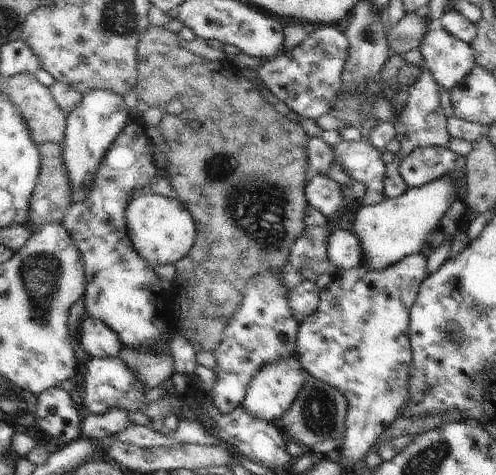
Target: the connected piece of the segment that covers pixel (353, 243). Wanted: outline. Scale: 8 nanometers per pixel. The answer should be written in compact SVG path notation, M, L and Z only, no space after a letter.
M338 228L328 236L328 258L338 268L350 269L363 264L364 253L358 236L352 231Z

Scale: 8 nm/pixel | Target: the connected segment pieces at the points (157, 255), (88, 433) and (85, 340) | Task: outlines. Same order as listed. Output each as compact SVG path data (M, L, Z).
M152 192L140 194L129 202L124 216L126 216L126 232L132 240L134 250L155 267L175 264L184 258L194 246L194 240L198 236L197 222L182 201L174 195L166 197Z
M110 408L100 415L89 415L81 421L82 436L95 441L103 441L116 436L130 422L129 412L124 408Z
M86 316L80 324L80 344L92 358L114 358L119 356L122 342L118 334L104 322Z

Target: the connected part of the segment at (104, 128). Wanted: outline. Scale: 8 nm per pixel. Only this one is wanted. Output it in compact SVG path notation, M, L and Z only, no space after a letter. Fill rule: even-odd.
M93 88L83 96L80 104L74 108L74 112L67 115L65 136L62 142L62 162L64 162L66 176L72 189L71 204L84 202L90 196L90 189L94 184L96 172L102 164L102 157L106 156L112 141L116 140L129 121L124 99L114 94L112 90Z

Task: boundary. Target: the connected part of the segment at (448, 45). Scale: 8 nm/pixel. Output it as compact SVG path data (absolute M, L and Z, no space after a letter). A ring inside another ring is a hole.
M444 29L426 32L419 49L424 66L441 89L458 86L476 65L471 45Z

